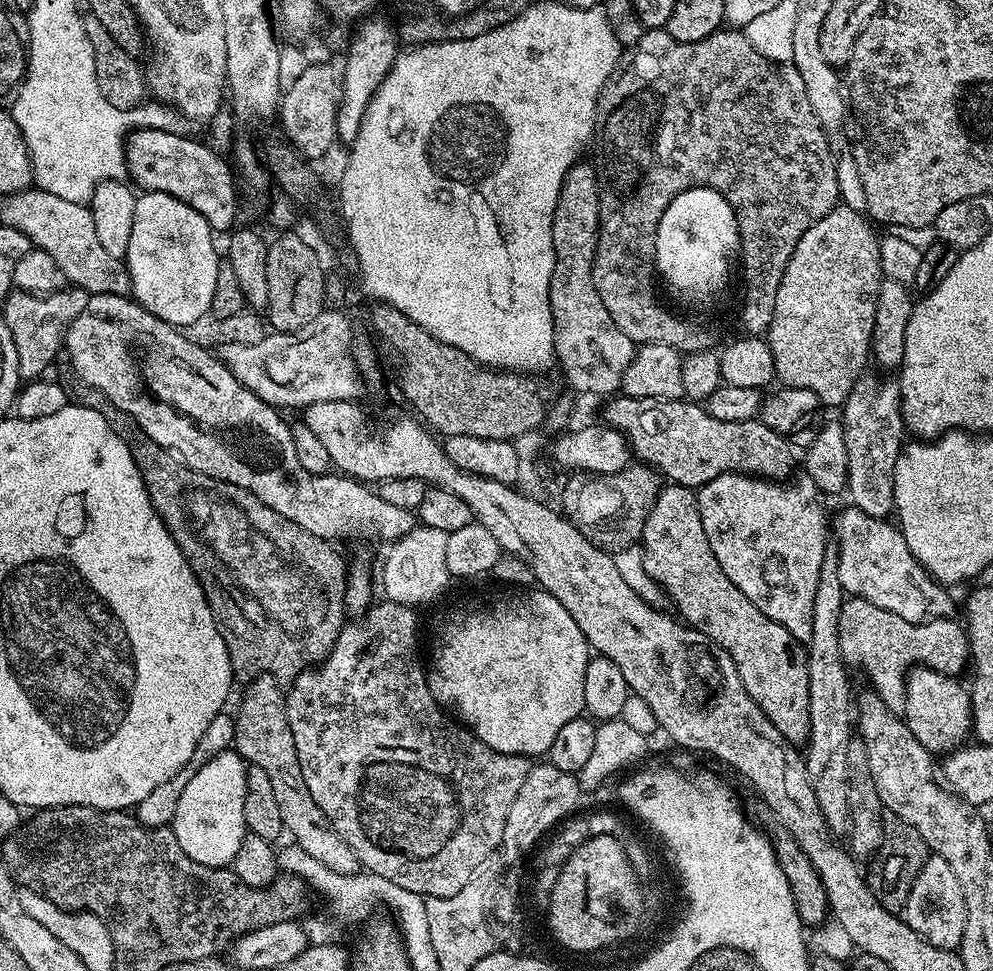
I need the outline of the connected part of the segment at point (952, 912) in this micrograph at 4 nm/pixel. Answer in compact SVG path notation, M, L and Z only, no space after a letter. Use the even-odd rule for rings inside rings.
M935 854L929 855L922 866L918 878L914 878L914 886L910 886L910 894L906 898L906 906L902 909L902 919L926 942L936 948L959 949L962 934L966 930L966 898L962 898L962 886L958 886L958 878L954 878L954 870L950 870L950 862Z

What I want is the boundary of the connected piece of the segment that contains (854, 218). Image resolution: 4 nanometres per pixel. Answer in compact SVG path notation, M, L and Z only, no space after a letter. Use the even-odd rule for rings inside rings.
M837 206L826 214L826 218L818 218L806 234L794 246L794 254L782 274L782 282L778 282L778 294L774 298L774 314L772 321L768 324L766 339L770 346L770 354L774 354L774 370L776 371L776 380L785 388L801 388L802 390L814 390L818 394L820 403L825 406L843 406L848 400L850 390L858 383L861 376L865 375L867 364L870 364L870 353L872 351L872 331L874 330L874 310L878 302L878 286L884 275L880 265L880 236L877 229L870 223L869 217L862 212L856 212L852 208Z

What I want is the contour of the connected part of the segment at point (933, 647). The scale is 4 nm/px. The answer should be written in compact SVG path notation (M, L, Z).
M853 596L845 599L842 606L842 618L840 619L840 641L842 642L842 658L845 664L855 666L857 664L860 668L865 668L868 671L868 676L872 679L875 695L880 697L880 701L887 706L892 712L897 714L903 713L906 706L906 686L908 685L908 674L913 668L919 666L922 668L933 668L942 674L956 678L961 674L960 671L967 669L970 664L970 649L968 647L968 633L965 625L956 621L956 618L949 618L947 620L927 620L924 624L915 624L914 622L906 622L906 618L898 618L898 614L890 614L890 610L882 610L882 606L874 606L874 602L866 602L861 596Z

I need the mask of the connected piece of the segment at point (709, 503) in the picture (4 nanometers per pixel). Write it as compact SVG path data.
M727 472L714 477L709 484L699 489L698 495L702 530L710 542L710 550L714 550L714 558L718 558L718 566L722 566L722 570L726 570L726 578L730 578L730 582L734 582L734 586L738 586L738 590L742 590L742 594L746 594L746 598L750 598L750 602L754 602L754 606L758 606L758 610L762 610L762 614L766 614L766 618L786 626L786 630L790 630L790 634L795 640L807 642L814 630L814 594L818 590L818 572L822 570L824 549L830 544L830 520L828 524L827 518L824 517L823 502L825 503L825 501L822 499L821 493L816 491L814 482L806 474L798 476L787 482L777 482L762 480L759 476L742 476L739 472Z

